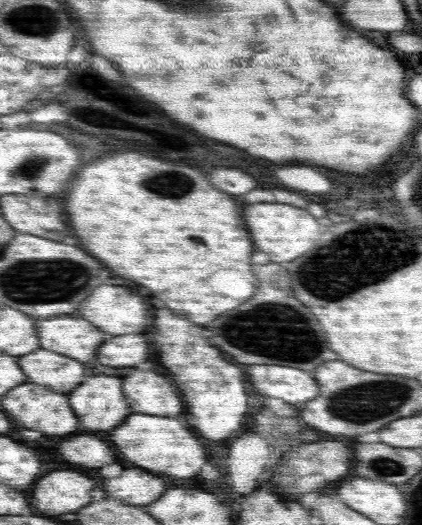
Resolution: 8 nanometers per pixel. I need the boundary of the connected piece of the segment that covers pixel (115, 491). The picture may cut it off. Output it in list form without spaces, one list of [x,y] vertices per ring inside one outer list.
[[[126,469],[116,479],[104,479],[102,489],[106,489],[110,497],[116,497],[128,505],[148,505],[166,491],[166,485],[160,477],[154,477],[142,469]]]

